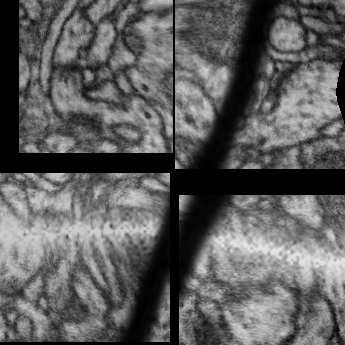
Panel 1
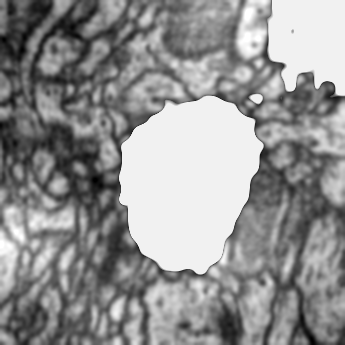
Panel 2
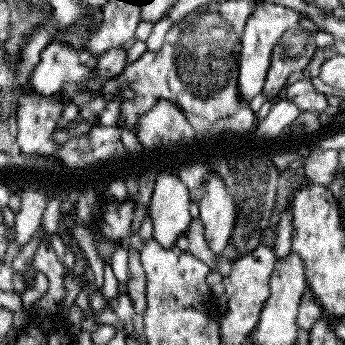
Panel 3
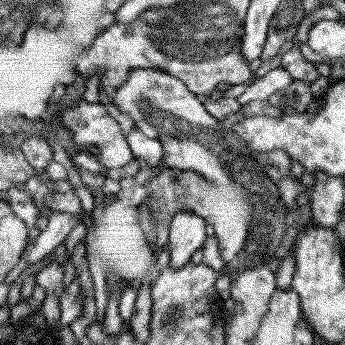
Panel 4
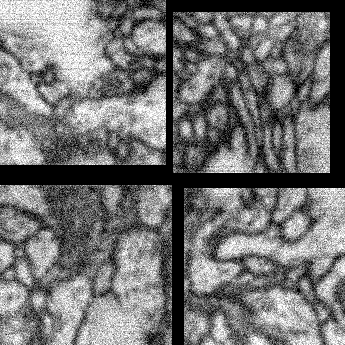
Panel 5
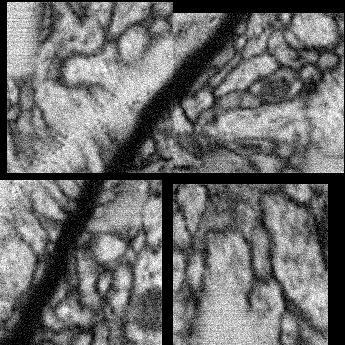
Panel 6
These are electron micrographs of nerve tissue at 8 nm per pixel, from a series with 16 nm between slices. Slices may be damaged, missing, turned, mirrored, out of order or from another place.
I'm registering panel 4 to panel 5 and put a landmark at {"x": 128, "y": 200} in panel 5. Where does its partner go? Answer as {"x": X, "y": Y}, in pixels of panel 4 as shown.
{"x": 302, "y": 198}

